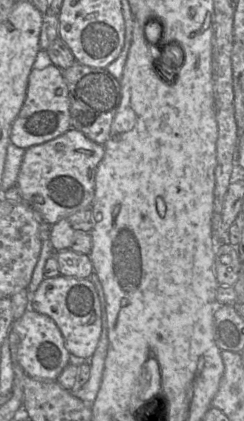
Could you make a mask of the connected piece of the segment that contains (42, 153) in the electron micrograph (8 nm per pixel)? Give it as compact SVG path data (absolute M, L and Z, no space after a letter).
M70 128L59 137L25 150L16 187L23 201L40 219L54 225L80 210L91 208L95 196L96 171L104 156L104 145Z

